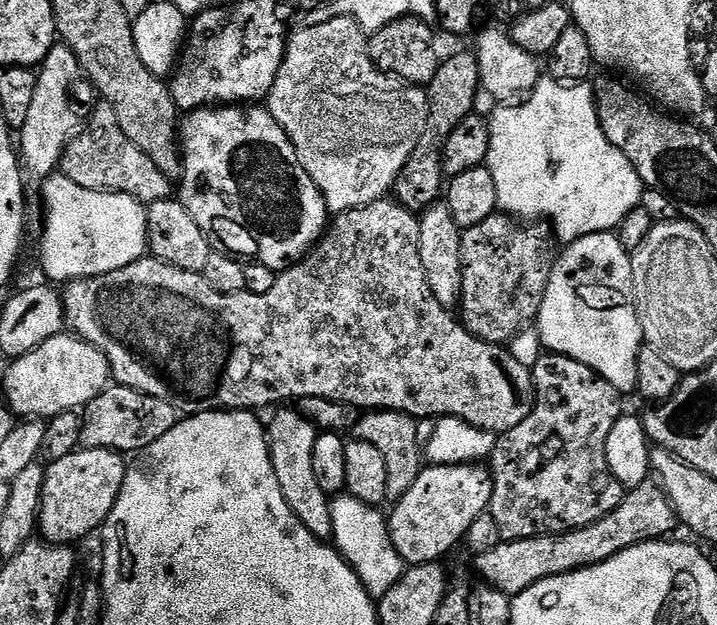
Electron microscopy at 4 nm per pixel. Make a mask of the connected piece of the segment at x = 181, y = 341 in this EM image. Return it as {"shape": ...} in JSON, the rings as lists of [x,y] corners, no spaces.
{"shape":[[[385,198],[367,204],[365,208],[355,208],[341,212],[331,221],[330,227],[320,237],[320,243],[292,268],[277,275],[274,290],[270,294],[250,294],[247,290],[235,293],[219,292],[207,278],[199,272],[182,270],[165,260],[145,258],[136,260],[122,270],[110,274],[89,276],[87,280],[73,280],[63,289],[64,319],[67,327],[81,340],[90,342],[102,354],[106,354],[110,376],[121,388],[133,388],[145,392],[147,396],[170,402],[181,413],[219,412],[221,410],[261,410],[271,404],[283,405],[285,402],[298,402],[307,396],[330,398],[338,402],[353,404],[361,410],[383,410],[404,412],[413,418],[434,416],[433,418],[452,417],[464,419],[470,426],[481,428],[493,434],[503,434],[514,430],[532,413],[536,402],[536,387],[532,384],[532,370],[522,366],[518,358],[507,347],[491,344],[470,335],[463,323],[454,319],[449,309],[434,298],[427,282],[419,253],[419,228],[421,217],[397,204],[395,199]]]}

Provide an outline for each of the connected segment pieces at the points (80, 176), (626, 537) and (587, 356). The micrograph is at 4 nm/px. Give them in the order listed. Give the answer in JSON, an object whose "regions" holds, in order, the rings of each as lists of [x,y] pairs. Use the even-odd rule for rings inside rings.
{"regions":[[[[100,102],[91,109],[90,113],[92,113],[92,121],[89,124],[87,121],[83,131],[69,141],[68,147],[64,150],[64,157],[58,167],[63,176],[70,178],[70,182],[78,182],[78,186],[86,186],[86,190],[121,192],[132,196],[145,206],[159,200],[169,199],[174,192],[173,181],[168,180],[166,174],[162,174],[162,170],[158,170],[158,166],[154,166],[154,162],[150,162],[150,158],[146,154],[142,154],[142,150],[138,150],[138,146],[134,146],[134,142],[130,142],[130,138],[126,138],[122,126],[118,122],[118,114],[114,114],[112,107]]],[[[649,482],[631,489],[623,502],[596,524],[574,528],[563,534],[535,536],[529,540],[505,540],[494,546],[492,552],[475,557],[474,563],[480,571],[479,579],[485,585],[511,598],[539,580],[601,564],[614,558],[614,554],[622,554],[622,550],[644,544],[647,540],[671,537],[675,528],[678,528],[678,519],[674,506],[659,483]]],[[[599,232],[584,236],[567,245],[557,255],[552,266],[550,282],[542,298],[540,313],[536,316],[535,331],[540,333],[540,343],[549,353],[574,358],[582,366],[590,366],[610,386],[622,394],[635,393],[638,382],[638,358],[645,343],[644,332],[640,329],[640,315],[636,309],[636,287],[632,281],[632,258],[622,246],[619,235]]]]}

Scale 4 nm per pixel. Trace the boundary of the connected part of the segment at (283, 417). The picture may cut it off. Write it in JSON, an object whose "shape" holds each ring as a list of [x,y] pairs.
{"shape":[[[284,406],[267,425],[268,449],[274,462],[274,474],[278,474],[278,486],[282,486],[282,494],[286,494],[286,502],[290,510],[314,534],[325,542],[332,540],[332,519],[330,498],[318,486],[318,477],[314,475],[314,444],[318,429],[308,421],[295,407]]]}

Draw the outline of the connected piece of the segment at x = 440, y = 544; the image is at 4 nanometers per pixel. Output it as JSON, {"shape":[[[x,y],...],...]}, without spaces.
{"shape":[[[479,463],[460,465],[438,465],[421,467],[418,478],[401,500],[391,506],[392,513],[387,513],[388,533],[394,542],[394,550],[403,558],[405,565],[434,564],[443,561],[444,555],[457,543],[463,541],[470,530],[474,518],[489,511],[492,502],[492,473]]]}

